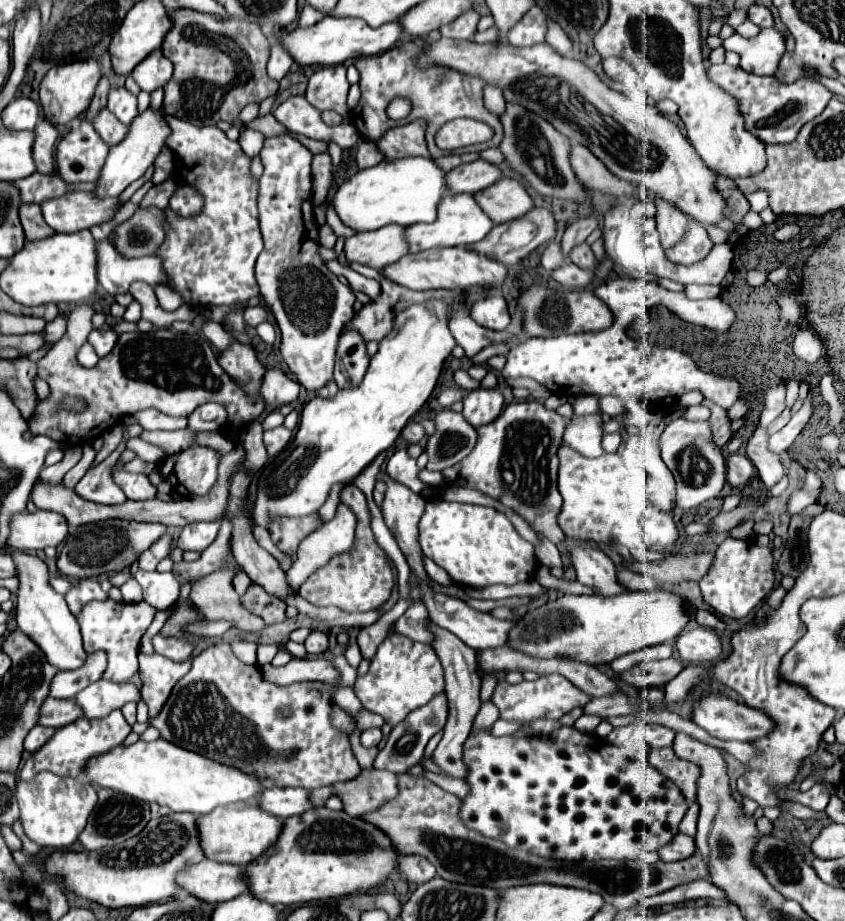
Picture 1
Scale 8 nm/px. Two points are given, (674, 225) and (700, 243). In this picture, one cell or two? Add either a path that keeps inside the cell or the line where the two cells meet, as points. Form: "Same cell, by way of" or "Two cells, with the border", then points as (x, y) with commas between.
Two cells, with the border (666, 250), (673, 247), (674, 244), (677, 244), (678, 240), (681, 240), (682, 236), (685, 235), (686, 226), (688, 224), (689, 219)

